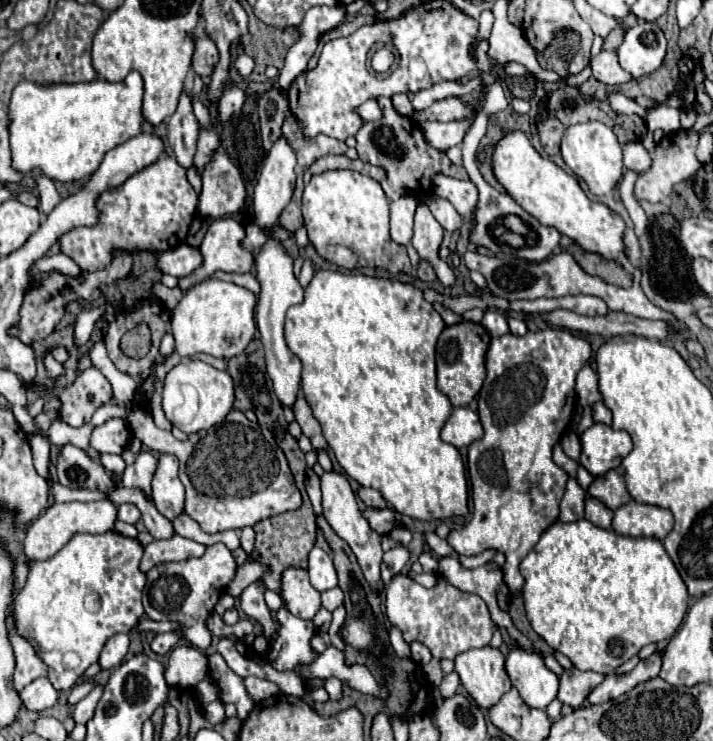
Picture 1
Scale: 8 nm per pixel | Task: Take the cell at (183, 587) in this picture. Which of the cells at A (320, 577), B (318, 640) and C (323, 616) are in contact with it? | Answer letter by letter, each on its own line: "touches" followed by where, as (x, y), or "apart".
A: apart
B: apart
C: apart

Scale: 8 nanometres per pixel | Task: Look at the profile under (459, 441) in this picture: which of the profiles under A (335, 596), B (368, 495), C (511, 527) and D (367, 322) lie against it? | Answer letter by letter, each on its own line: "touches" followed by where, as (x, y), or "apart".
A: apart
B: apart
C: touches (482, 429)
D: touches (442, 428)

